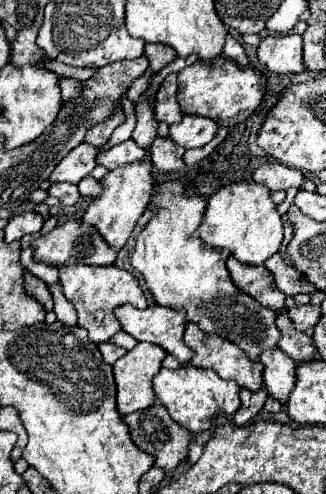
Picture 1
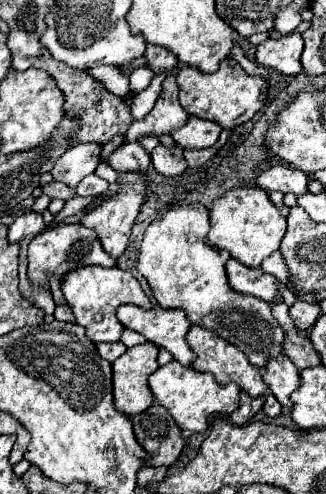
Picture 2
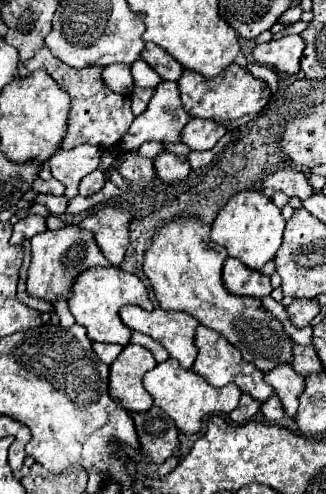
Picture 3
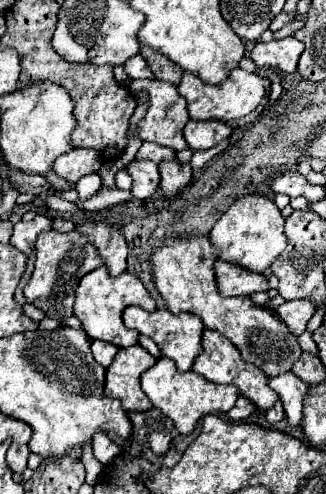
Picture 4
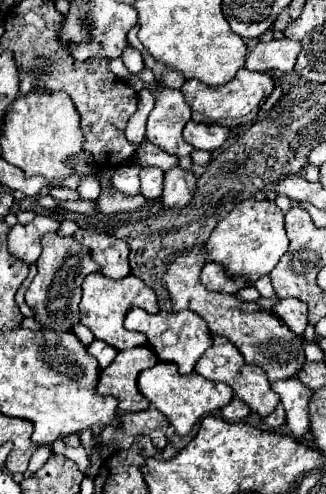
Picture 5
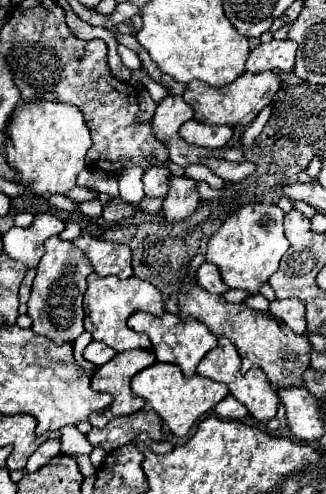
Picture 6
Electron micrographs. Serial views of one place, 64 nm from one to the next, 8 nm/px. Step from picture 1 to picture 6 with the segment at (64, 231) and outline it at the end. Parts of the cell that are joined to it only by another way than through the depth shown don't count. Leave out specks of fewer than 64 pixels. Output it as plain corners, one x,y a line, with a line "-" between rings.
50,236
44,242
44,248
46,252
38,264
38,272
32,282
32,292
28,300
28,316
34,320
32,330
36,334
52,338
56,344
74,342
84,332
82,296
86,292
86,276
92,272
92,266
80,252
80,248
58,236

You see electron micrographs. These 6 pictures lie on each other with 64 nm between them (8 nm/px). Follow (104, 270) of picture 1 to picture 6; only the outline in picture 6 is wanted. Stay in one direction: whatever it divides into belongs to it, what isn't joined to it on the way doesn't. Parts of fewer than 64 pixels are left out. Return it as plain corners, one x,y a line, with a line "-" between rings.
94,272
86,278
86,282
88,282
88,288
86,288
83,299
84,328
94,336
94,340
106,342
110,348
114,348
118,352
134,350
134,348
152,348
148,336
138,334
138,332
130,332
130,328
126,326
126,320
136,310
144,310
144,312
158,314
158,316
164,314
164,304
162,304
160,290
154,288
150,282
140,280
136,276
120,280
116,276
102,278
102,276
96,276
96,272

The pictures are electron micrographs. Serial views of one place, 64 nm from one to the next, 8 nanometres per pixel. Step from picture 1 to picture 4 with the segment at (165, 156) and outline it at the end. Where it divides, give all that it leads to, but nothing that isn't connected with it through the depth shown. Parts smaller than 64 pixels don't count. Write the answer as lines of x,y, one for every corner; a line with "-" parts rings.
164,160
158,164
160,170
160,188
164,194
178,194
182,188
188,186
192,178
190,164
182,164
178,160

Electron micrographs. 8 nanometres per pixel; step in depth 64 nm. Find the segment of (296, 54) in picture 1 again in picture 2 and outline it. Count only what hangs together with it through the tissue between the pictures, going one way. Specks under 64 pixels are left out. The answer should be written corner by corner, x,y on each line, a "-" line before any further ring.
296,32
282,38
268,38
256,48
256,62
280,74
296,76
302,72
302,64
300,64
302,48
304,48
304,40

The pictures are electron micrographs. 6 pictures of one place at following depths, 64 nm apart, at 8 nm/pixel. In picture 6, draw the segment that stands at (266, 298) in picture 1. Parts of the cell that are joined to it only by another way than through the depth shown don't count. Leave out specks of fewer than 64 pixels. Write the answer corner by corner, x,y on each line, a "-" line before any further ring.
204,262
200,268
198,268
198,284
208,290
208,292
216,292
216,294
222,294
222,292
228,292
230,288
224,284
224,280
220,280
220,270
214,266
214,264
208,264

